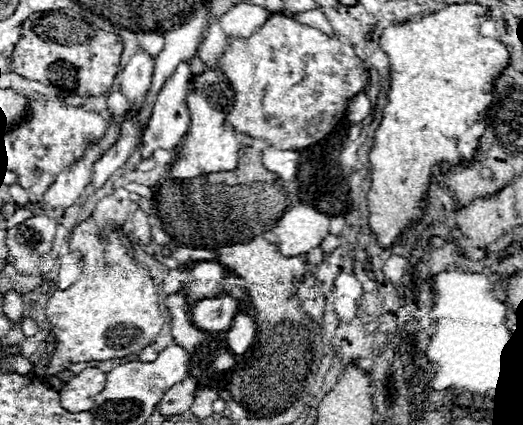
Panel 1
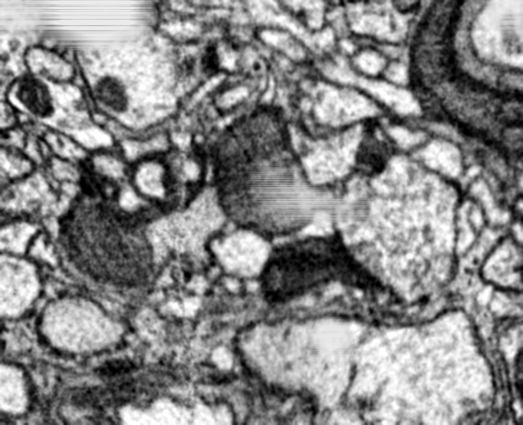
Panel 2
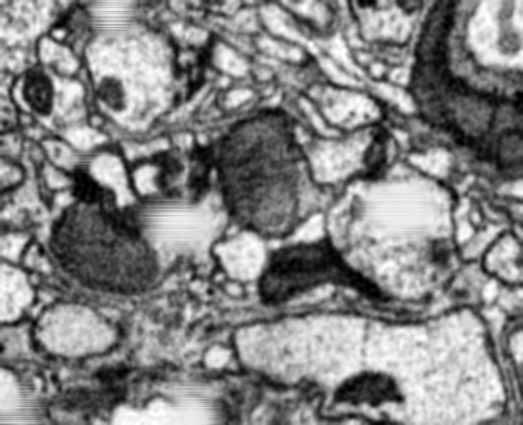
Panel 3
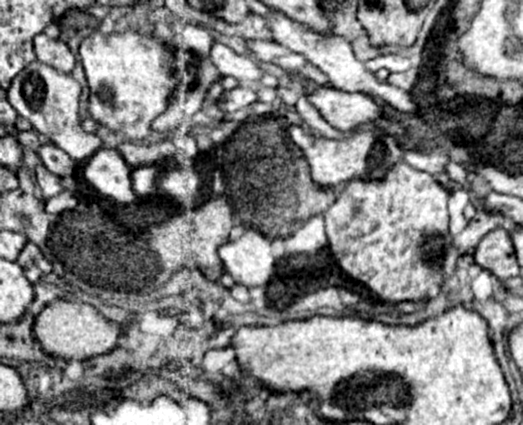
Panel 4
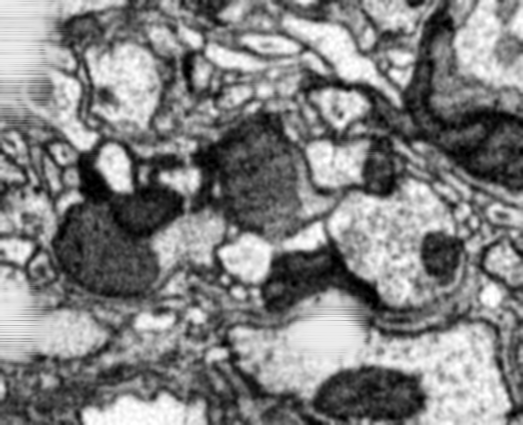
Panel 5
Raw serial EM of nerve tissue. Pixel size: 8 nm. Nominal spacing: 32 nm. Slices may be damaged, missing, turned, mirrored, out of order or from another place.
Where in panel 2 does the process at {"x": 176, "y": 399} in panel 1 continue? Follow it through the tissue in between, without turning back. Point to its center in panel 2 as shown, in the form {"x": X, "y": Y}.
{"x": 61, "y": 146}

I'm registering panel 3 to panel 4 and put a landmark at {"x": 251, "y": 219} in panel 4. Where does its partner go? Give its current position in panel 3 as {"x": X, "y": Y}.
{"x": 247, "y": 218}

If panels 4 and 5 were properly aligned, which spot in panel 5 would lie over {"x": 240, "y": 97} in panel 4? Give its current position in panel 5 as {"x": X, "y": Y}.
{"x": 237, "y": 94}

